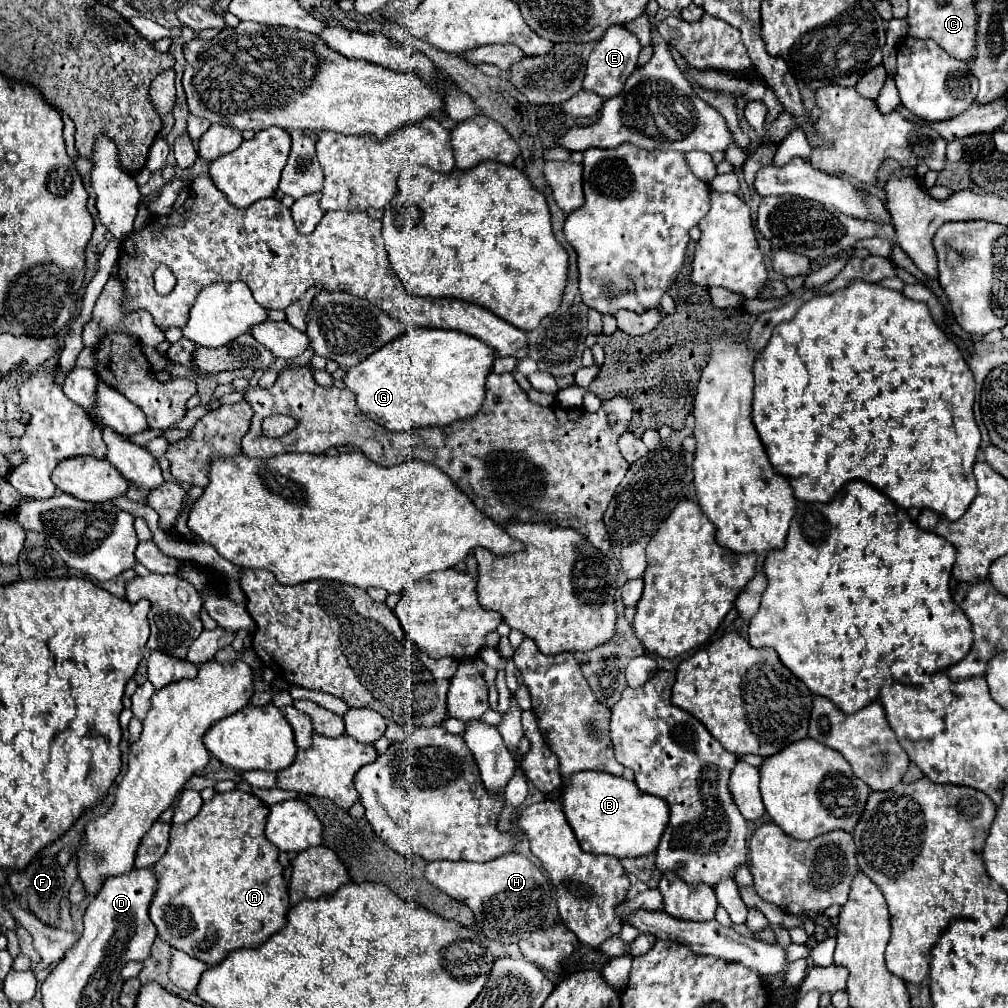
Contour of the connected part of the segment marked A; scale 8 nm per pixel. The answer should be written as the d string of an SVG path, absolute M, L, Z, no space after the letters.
M231 790L231 792L223 792L223 794L215 794L215 798L211 802L205 802L201 812L189 820L187 824L183 826L171 826L171 844L165 852L165 856L153 866L155 874L157 874L157 880L159 880L159 888L157 888L157 894L153 898L153 904L149 908L149 916L153 920L153 924L157 926L157 932L159 932L159 938L163 938L169 946L197 958L197 960L203 960L205 964L209 966L215 966L219 964L229 952L233 950L239 950L239 948L253 948L253 946L259 946L261 942L265 942L269 936L273 936L275 932L279 932L285 924L287 924L287 912L291 908L289 904L289 890L287 890L287 882L283 878L283 866L279 864L277 860L277 846L271 844L265 836L265 824L267 824L267 814L269 814L269 808L253 794L247 794L247 792L241 792L241 790Z

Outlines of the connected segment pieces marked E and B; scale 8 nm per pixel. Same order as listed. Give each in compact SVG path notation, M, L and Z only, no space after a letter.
M615 24L605 32L605 36L599 40L599 44L593 48L587 64L587 74L583 80L583 88L591 90L603 98L613 98L623 90L625 78L635 70L637 66L637 56L641 50L641 42L633 32L629 32L623 24Z
M581 772L581 774L575 774L569 782L565 782L563 812L579 840L579 846L585 852L607 854L619 860L621 858L641 858L641 856L653 854L657 850L657 844L661 842L661 832L665 830L665 824L669 820L669 804L665 804L663 800L655 796L641 792L635 782L629 782L621 776L613 776L607 772Z

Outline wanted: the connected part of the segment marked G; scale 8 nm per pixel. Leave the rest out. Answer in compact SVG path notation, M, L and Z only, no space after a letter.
M409 328L397 340L373 352L367 360L349 368L343 382L357 396L357 406L379 426L391 432L407 432L413 428L447 426L455 420L475 416L485 402L485 382L493 370L493 348L481 344L475 336L453 330Z

